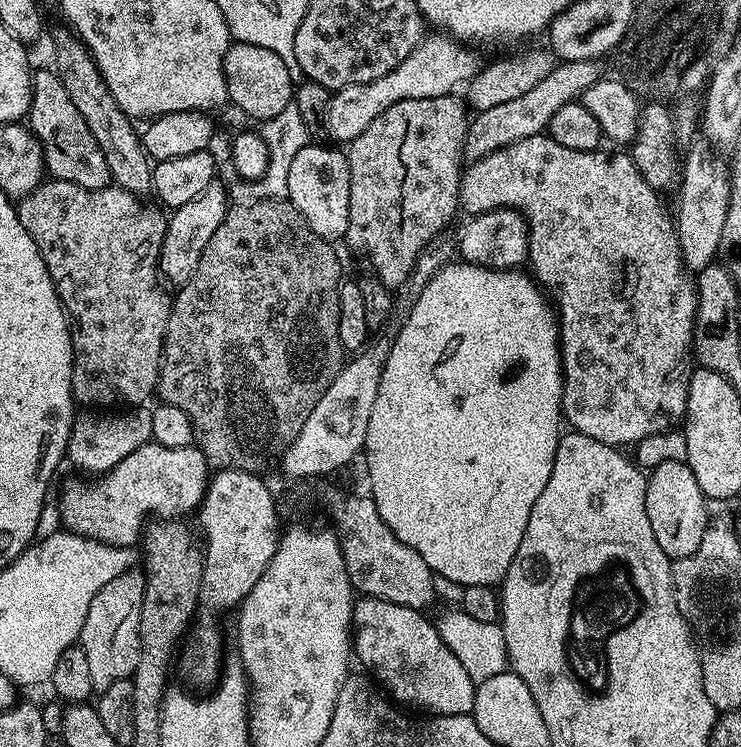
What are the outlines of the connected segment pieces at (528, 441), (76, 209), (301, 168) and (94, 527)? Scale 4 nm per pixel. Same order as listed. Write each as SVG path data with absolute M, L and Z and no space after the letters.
M449 262L437 270L424 288L419 289L417 296L420 297L413 302L408 321L397 330L396 336L391 337L386 366L378 382L378 398L374 398L370 426L366 426L362 460L368 463L368 484L372 487L370 495L378 506L378 514L382 514L382 522L394 530L398 542L406 542L410 550L418 550L418 554L422 554L422 562L426 562L426 566L430 566L441 581L449 580L459 586L496 586L514 561L514 554L526 532L530 510L534 510L534 502L538 502L538 494L542 494L550 478L550 470L554 470L554 454L562 435L564 393L558 317L540 285L534 282L531 275L523 276L520 270L497 270L477 264Z
M48 178L30 195L23 197L16 210L22 226L26 226L26 234L34 238L34 246L38 246L38 254L42 254L46 262L46 270L50 270L50 278L54 282L56 293L60 296L60 303L68 314L72 329L72 398L80 406L91 406L96 410L112 410L117 406L140 406L145 403L144 399L148 395L151 397L156 391L156 383L160 377L160 362L164 358L166 326L172 313L172 300L162 289L156 288L156 280L161 279L160 251L164 242L166 216L163 216L165 213L159 207L147 208L144 203L145 201L133 192L115 186L99 188L92 192L89 188L83 188L74 182Z
M309 142L290 162L287 199L306 218L310 230L329 242L343 241L350 222L350 166L348 153L324 144Z
M151 440L133 454L128 454L115 468L91 480L94 481L72 480L65 486L62 498L58 500L63 527L69 532L90 537L91 540L103 544L131 547L135 545L135 541L139 541L150 517L179 519L199 509L207 494L210 465L200 448L194 444L186 447L166 447Z

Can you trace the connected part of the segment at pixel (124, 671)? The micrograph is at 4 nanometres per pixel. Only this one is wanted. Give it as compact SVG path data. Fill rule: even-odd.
M129 570L114 582L108 582L94 594L86 622L80 631L79 647L86 650L90 661L90 675L97 690L119 680L127 680L138 666L140 657L140 619L144 602L146 577L143 571Z

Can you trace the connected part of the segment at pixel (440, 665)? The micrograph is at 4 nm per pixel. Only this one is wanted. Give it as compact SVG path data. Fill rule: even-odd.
M373 596L357 599L352 605L355 659L360 659L369 668L367 671L381 685L384 683L392 691L390 696L393 701L401 705L409 704L404 706L409 709L417 708L420 711L417 713L427 714L429 717L469 715L474 706L477 685L470 678L470 674L466 674L462 662L458 662L458 658L448 649L446 642L442 642L435 623L431 619L428 621L424 616L427 615L421 609L398 606L394 602L386 602Z

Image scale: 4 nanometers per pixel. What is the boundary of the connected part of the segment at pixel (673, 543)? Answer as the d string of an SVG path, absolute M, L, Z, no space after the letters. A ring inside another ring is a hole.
M680 458L664 460L653 472L649 471L647 477L646 518L650 518L650 530L654 530L658 546L662 546L662 554L674 562L694 554L710 527L710 504L702 494L690 466Z

